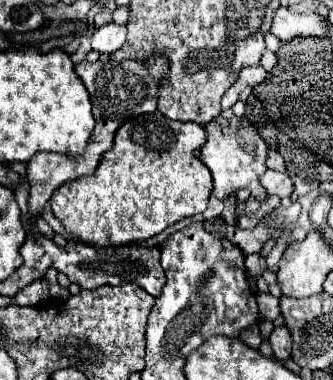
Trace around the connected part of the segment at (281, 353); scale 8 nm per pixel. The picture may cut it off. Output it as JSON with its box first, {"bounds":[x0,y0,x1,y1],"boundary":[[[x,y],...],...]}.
{"bounds":[268,325,292,361],"boundary":[[[286,325],[274,327],[274,331],[270,333],[268,341],[270,341],[272,351],[274,351],[274,357],[276,357],[278,361],[288,361],[288,359],[290,359],[292,339],[290,339],[290,331],[286,329]]]}

